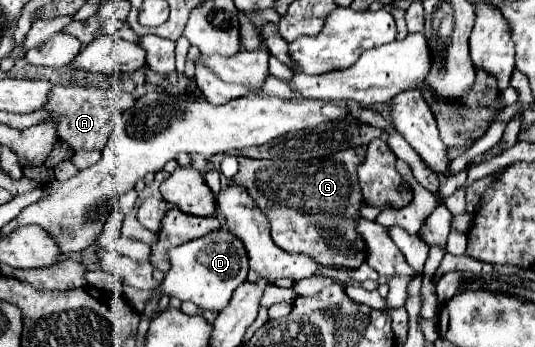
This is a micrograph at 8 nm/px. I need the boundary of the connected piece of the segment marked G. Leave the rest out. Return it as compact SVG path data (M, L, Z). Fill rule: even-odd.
M365 146L347 148L325 158L313 160L251 160L239 158L239 172L233 182L247 188L249 196L257 202L261 212L271 224L273 242L291 254L307 254L321 266L343 266L359 268L365 262L365 242L355 232L361 202L361 186L357 182L357 166L365 160Z

